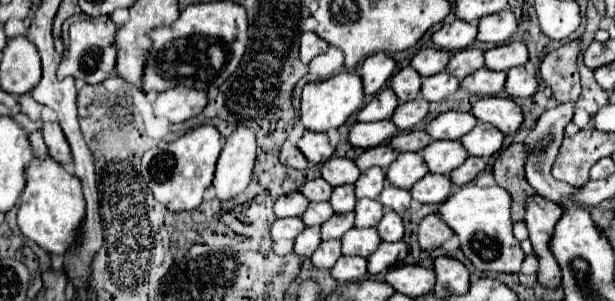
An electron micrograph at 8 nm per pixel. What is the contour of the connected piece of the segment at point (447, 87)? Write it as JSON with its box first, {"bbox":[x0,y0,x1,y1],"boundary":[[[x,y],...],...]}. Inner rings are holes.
{"bbox":[421,71,461,103],"boundary":[[[443,71],[443,73],[437,73],[437,75],[431,75],[431,77],[423,79],[421,95],[429,103],[431,101],[443,101],[447,95],[451,95],[459,89],[459,83],[461,81],[457,77],[451,77]]]}

